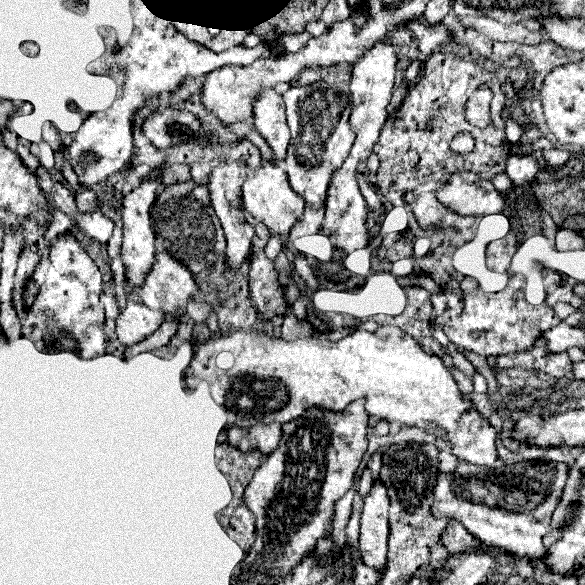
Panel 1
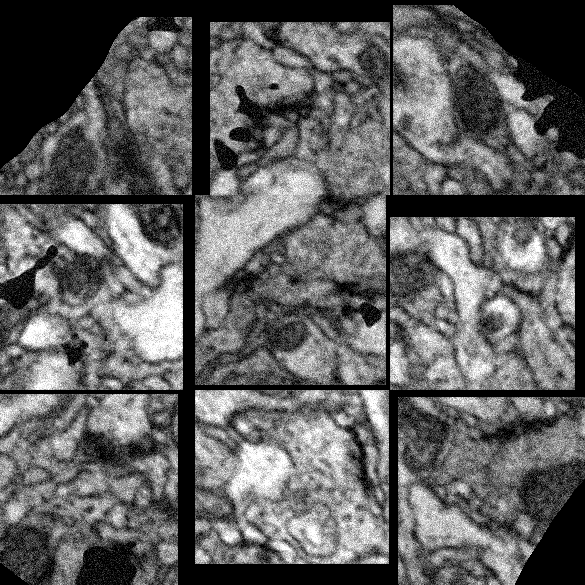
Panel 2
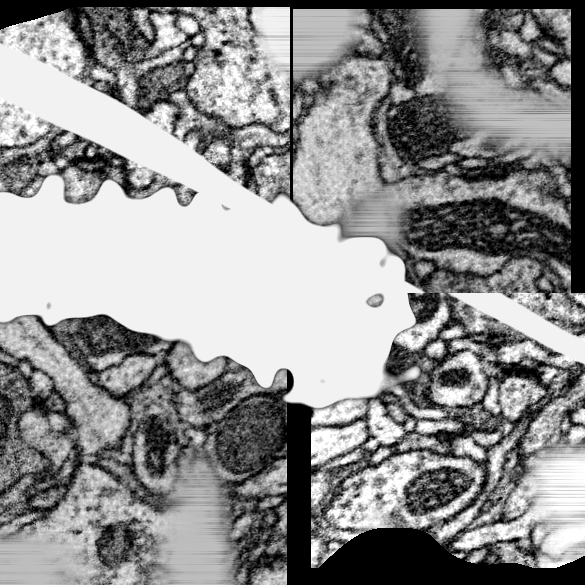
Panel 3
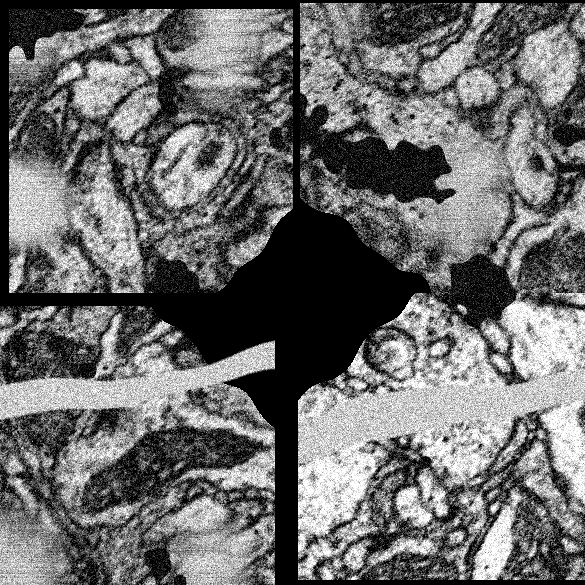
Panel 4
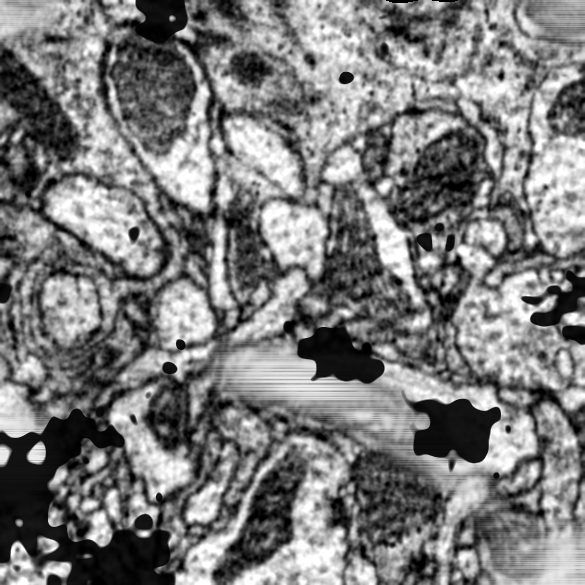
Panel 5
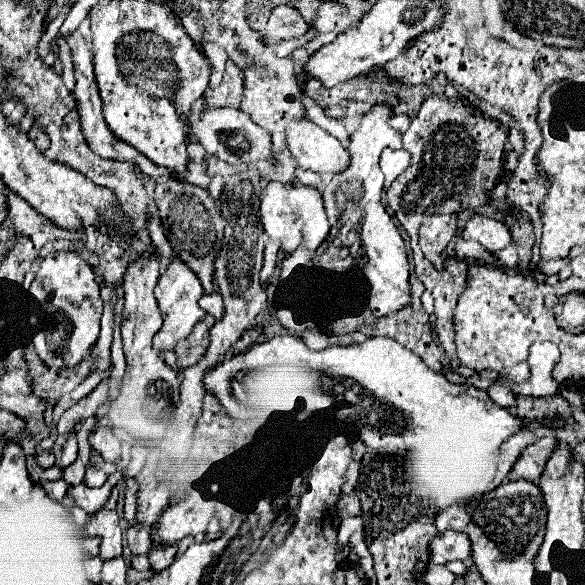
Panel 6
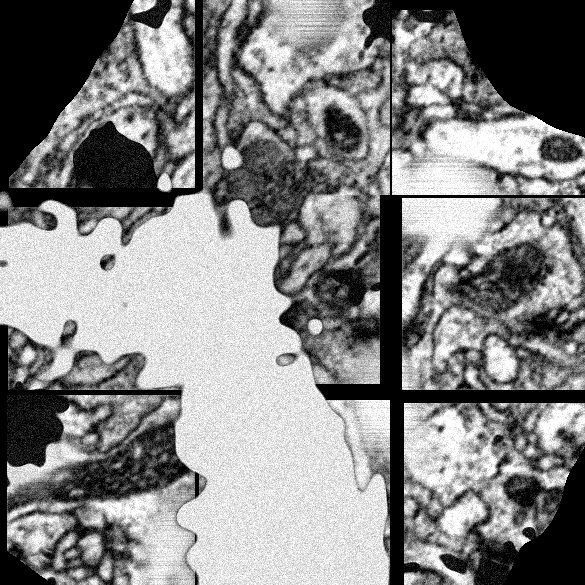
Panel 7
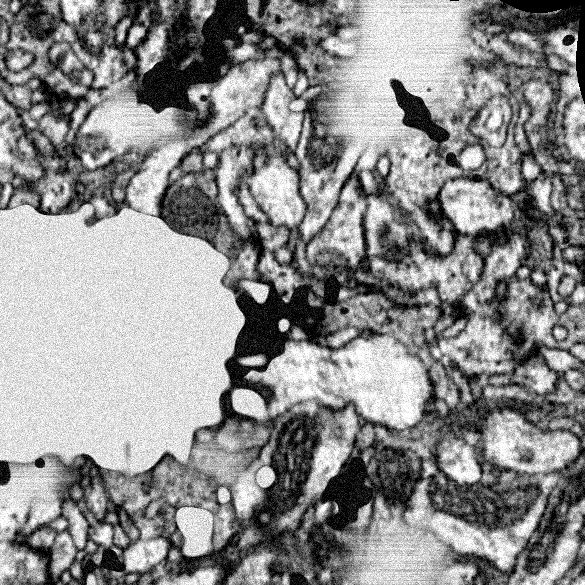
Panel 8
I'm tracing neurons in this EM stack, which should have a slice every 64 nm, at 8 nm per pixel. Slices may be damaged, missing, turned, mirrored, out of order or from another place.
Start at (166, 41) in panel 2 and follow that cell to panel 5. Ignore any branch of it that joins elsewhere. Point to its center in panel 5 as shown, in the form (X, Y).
(205, 507)

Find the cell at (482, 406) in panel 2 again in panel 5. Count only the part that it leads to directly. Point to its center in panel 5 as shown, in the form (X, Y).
(346, 165)

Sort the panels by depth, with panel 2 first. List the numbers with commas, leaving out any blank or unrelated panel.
2, 8, 1, 3, 7, 6, 4, 5

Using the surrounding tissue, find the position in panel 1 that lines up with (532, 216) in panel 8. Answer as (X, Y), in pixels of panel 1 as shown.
(525, 196)

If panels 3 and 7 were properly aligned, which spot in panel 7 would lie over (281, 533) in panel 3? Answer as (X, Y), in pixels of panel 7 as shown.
(185, 101)

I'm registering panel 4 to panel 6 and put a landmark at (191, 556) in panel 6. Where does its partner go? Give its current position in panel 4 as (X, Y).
(238, 484)

